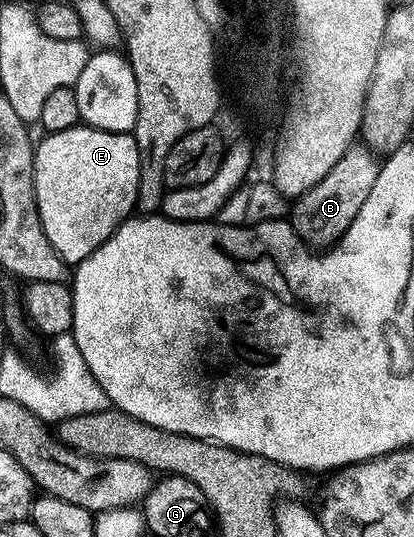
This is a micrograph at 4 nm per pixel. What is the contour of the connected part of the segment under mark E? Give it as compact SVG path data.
M78 126L50 132L33 154L33 185L43 230L53 249L70 266L86 260L120 224L130 219L139 190L140 152L136 139L128 132L105 132L101 128Z

